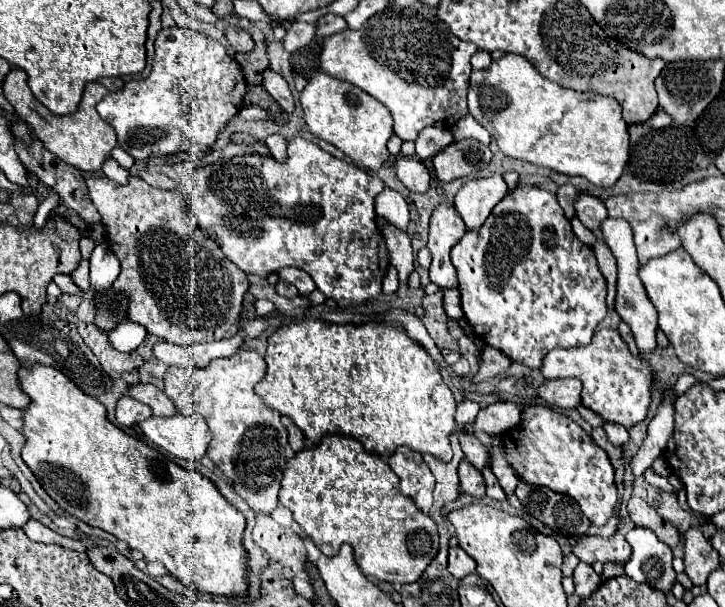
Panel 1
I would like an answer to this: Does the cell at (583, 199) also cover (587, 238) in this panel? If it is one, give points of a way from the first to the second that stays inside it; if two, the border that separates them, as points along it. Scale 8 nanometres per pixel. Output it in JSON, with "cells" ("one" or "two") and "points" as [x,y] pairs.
{"cells":"two","points":[[575,217],[588,230],[591,230],[593,235],[598,236]]}

